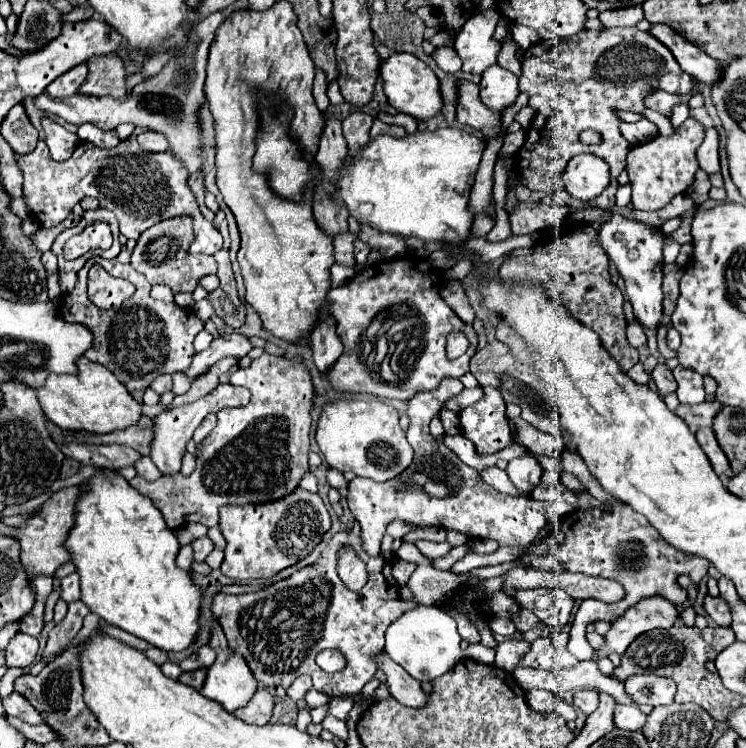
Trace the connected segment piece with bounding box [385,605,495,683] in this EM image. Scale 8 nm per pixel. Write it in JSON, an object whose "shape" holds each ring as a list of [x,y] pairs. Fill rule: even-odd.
{"shape":[[[419,605],[417,609],[401,615],[395,623],[389,625],[385,639],[387,639],[385,653],[397,665],[401,665],[413,679],[421,683],[441,677],[443,673],[453,669],[453,665],[461,661],[461,657],[470,657],[472,653],[478,653],[478,662],[487,665],[492,665],[495,658],[494,649],[487,648],[481,643],[470,644],[467,648],[461,647],[463,639],[457,633],[457,623],[451,619],[451,615],[447,615],[445,611],[441,611],[441,607],[435,605],[433,607]]]}

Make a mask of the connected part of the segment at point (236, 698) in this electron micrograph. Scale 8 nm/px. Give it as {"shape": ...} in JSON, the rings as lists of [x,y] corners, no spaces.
{"shape":[[[221,627],[215,629],[209,645],[217,651],[217,659],[207,673],[201,693],[207,699],[221,703],[229,713],[235,713],[251,701],[257,691],[257,679],[247,661],[229,649]]]}

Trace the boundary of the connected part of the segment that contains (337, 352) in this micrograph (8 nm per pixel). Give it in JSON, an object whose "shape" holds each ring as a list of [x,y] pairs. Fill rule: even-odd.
{"shape":[[[321,321],[321,325],[317,325],[313,329],[309,343],[311,343],[311,349],[313,349],[315,365],[321,373],[327,373],[343,353],[341,339],[337,337],[331,321]]]}

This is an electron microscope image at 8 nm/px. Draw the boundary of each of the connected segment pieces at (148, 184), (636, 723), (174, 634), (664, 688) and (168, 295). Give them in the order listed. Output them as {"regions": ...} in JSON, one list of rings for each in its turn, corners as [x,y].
{"regions":[[[[39,141],[35,151],[17,157],[17,165],[25,177],[23,195],[27,205],[45,229],[63,223],[73,211],[73,205],[81,203],[83,197],[95,197],[101,207],[115,213],[121,235],[127,239],[137,241],[139,235],[155,223],[185,213],[195,221],[195,241],[190,246],[191,253],[213,255],[223,245],[219,231],[215,231],[197,209],[195,197],[187,185],[189,171],[169,151],[151,153],[137,147],[135,141],[121,141],[115,149],[99,149],[89,141],[81,141],[67,161],[57,163],[51,159],[45,141]]],[[[617,705],[615,707],[615,727],[625,729],[625,731],[641,731],[641,727],[647,721],[647,715],[639,711],[635,705]]],[[[99,469],[93,479],[85,483],[81,501],[77,501],[75,527],[69,531],[65,547],[81,575],[81,601],[103,621],[145,639],[149,645],[163,651],[185,651],[195,643],[203,601],[201,587],[193,583],[189,571],[177,567],[175,557],[179,553],[179,541],[165,525],[159,509],[149,501],[149,497],[137,493],[137,489],[133,489],[123,477]]],[[[643,673],[633,675],[629,681],[625,681],[627,695],[637,705],[671,705],[675,697],[675,683],[667,677],[659,677],[655,673]]],[[[153,285],[151,297],[153,297],[153,299],[161,299],[161,301],[165,301],[165,303],[171,303],[171,301],[173,301],[173,291],[171,291],[167,285]]]]}

